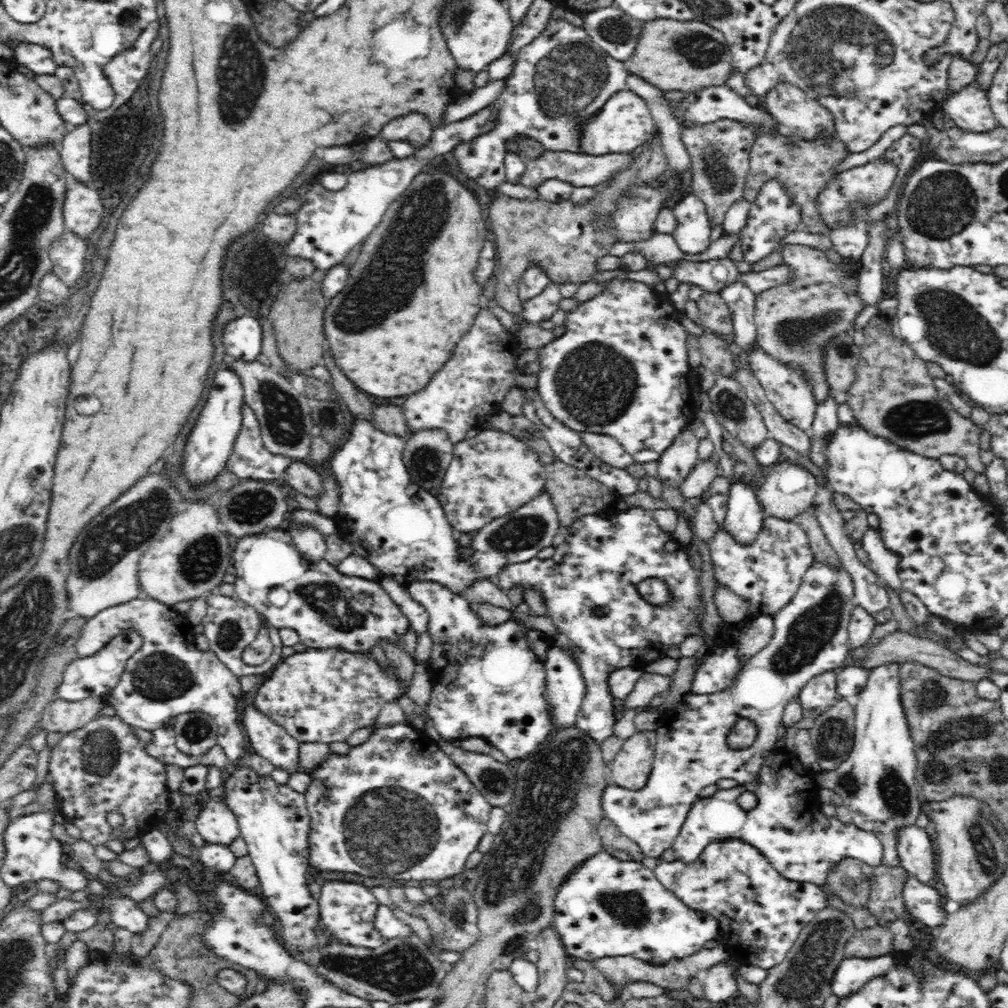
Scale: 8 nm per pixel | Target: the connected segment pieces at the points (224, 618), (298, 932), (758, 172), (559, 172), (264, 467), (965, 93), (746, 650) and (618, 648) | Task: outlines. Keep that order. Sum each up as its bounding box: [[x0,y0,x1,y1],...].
[[201,591,282,677],[218,765,332,952],[744,134,848,234],[518,152,634,189],[229,401,293,482],[940,84,998,131],[736,616,774,662],[496,507,705,743]]

